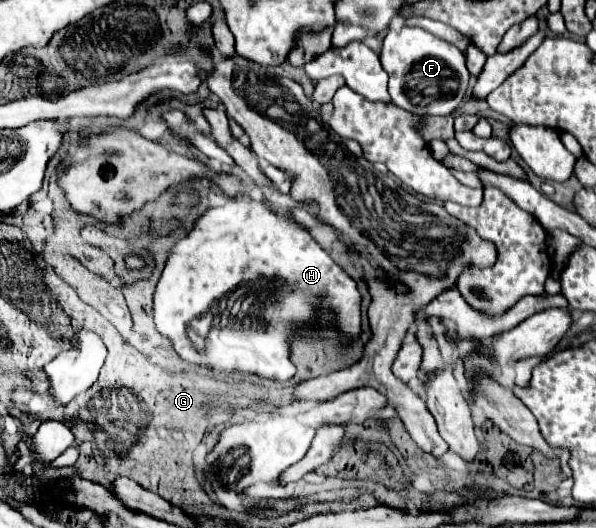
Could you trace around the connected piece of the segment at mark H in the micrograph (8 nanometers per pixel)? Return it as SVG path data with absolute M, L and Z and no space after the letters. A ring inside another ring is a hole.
M209 195L211 209L207 209L167 257L163 275L155 289L155 323L159 333L169 337L175 351L191 363L205 363L219 371L249 371L267 379L287 381L295 375L295 365L289 361L289 341L293 329L315 325L317 307L329 307L335 319L335 329L341 331L343 341L361 333L361 295L357 283L329 257L325 249L293 219L275 215L263 201L249 197L229 199L225 195ZM209 323L207 335L201 343L201 325Z

